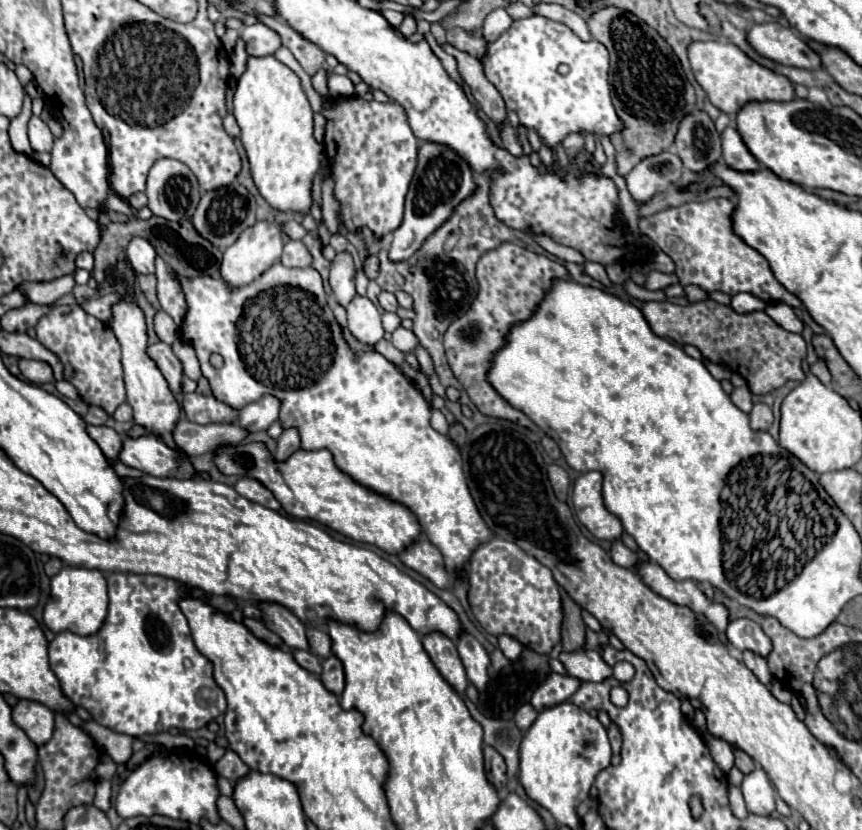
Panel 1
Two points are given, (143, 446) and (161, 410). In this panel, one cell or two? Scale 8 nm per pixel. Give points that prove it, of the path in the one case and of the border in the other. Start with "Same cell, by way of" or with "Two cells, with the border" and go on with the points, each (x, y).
Two cells, with the border (150, 436), (156, 437), (157, 439), (159, 439), (159, 441), (163, 441), (165, 445), (172, 447), (174, 450), (177, 450), (178, 452), (181, 452)

